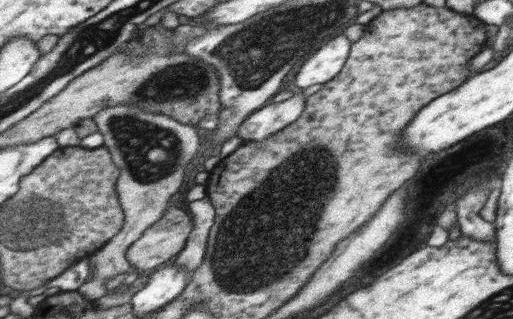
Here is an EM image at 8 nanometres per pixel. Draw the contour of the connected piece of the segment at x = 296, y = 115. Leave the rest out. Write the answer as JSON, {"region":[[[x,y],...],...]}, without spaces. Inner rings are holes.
{"region":[[[296,95],[286,102],[270,103],[266,107],[255,112],[246,123],[243,124],[239,136],[243,142],[256,140],[262,142],[277,132],[288,128],[303,115],[307,109],[307,100],[310,96]]]}

